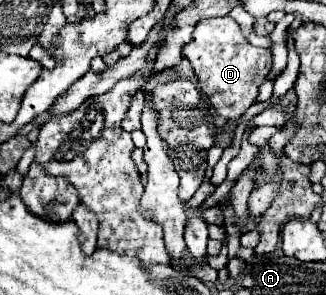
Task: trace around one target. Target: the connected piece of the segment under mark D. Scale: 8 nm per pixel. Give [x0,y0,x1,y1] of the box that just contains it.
[182,17,272,119]

